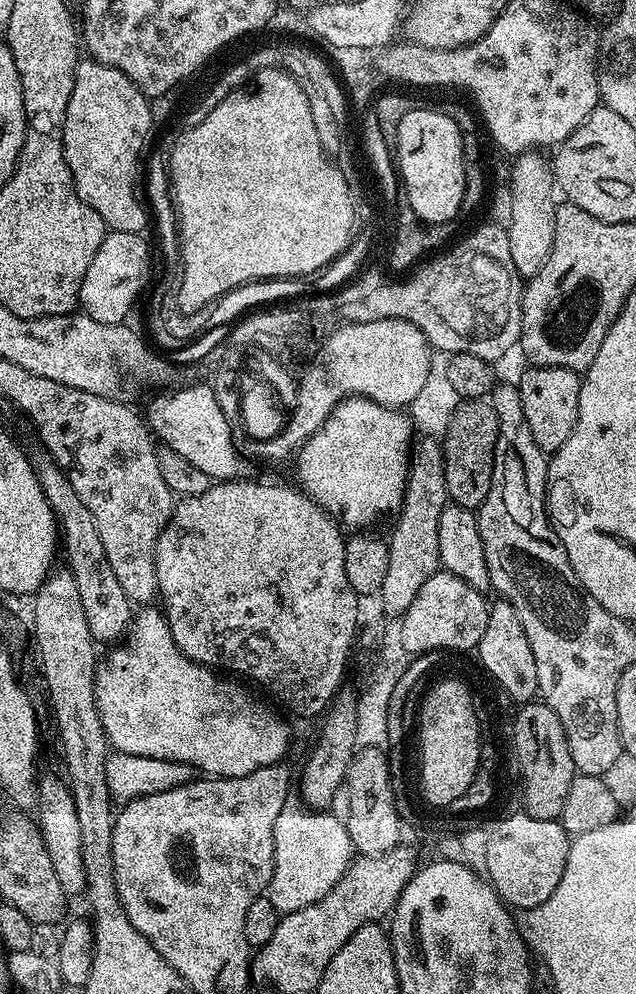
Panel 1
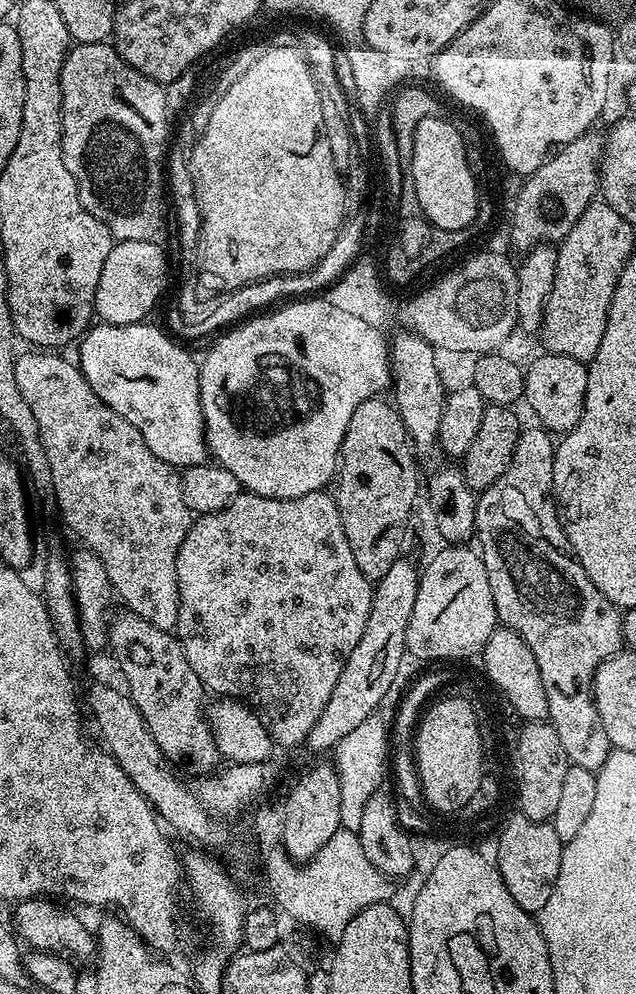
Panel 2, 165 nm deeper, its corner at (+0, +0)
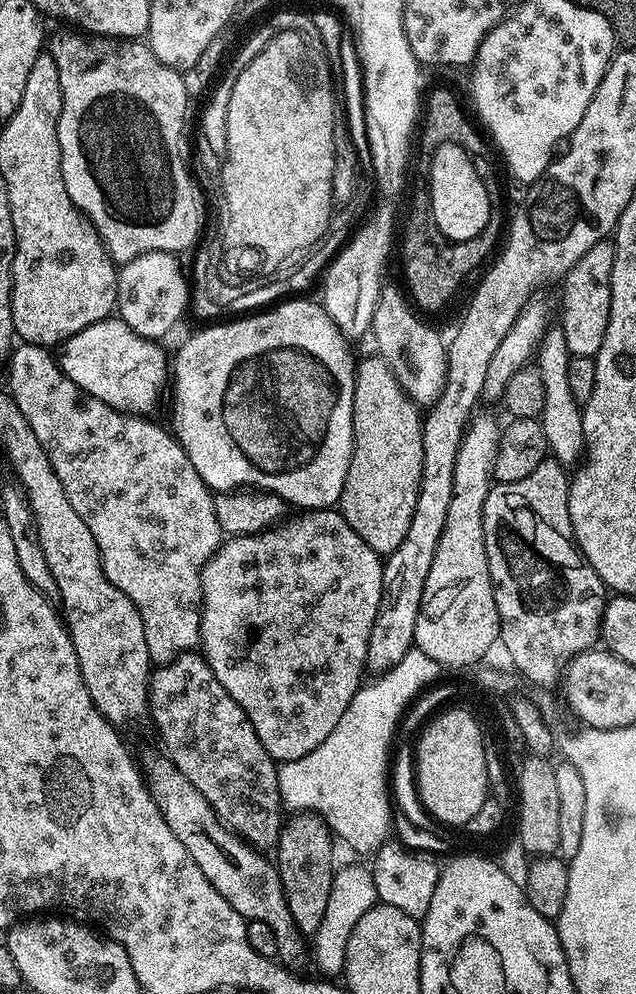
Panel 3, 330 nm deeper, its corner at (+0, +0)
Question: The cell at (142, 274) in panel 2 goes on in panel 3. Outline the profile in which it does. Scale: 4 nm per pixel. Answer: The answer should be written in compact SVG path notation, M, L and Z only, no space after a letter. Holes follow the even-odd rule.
M147 252L119 269L116 277L116 312L119 319L147 340L159 341L190 308L190 280L171 252Z

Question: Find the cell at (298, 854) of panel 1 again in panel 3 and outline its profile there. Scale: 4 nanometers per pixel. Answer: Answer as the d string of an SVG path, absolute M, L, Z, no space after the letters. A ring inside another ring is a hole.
M348 864L341 872L339 869L333 875L326 914L322 914L322 922L310 940L311 955L316 955L316 964L325 972L321 972L325 977L336 978L343 973L346 942L350 942L350 934L354 926L358 926L358 918L362 918L362 914L366 914L366 910L370 910L377 903L374 878L365 865L363 868L360 864Z

